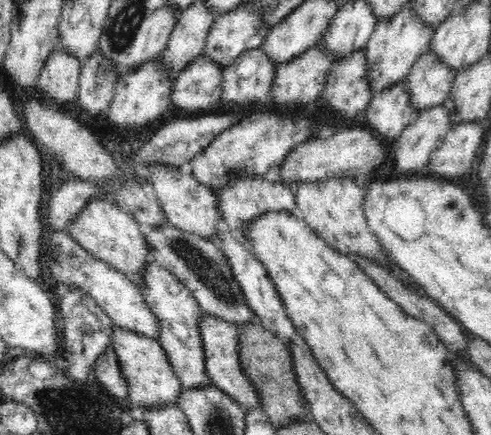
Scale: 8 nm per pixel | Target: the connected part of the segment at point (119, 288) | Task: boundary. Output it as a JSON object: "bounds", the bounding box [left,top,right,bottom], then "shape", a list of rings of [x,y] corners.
{"bounds":[44,230,161,340],"shape":[[[55,230],[48,236],[44,264],[50,268],[52,277],[59,282],[73,284],[72,289],[82,289],[86,295],[94,298],[106,314],[114,321],[115,326],[138,333],[150,339],[159,340],[161,336],[160,321],[154,315],[150,305],[146,303],[142,291],[118,269],[112,268],[108,263],[90,254],[80,246],[70,234],[65,231]]]}

